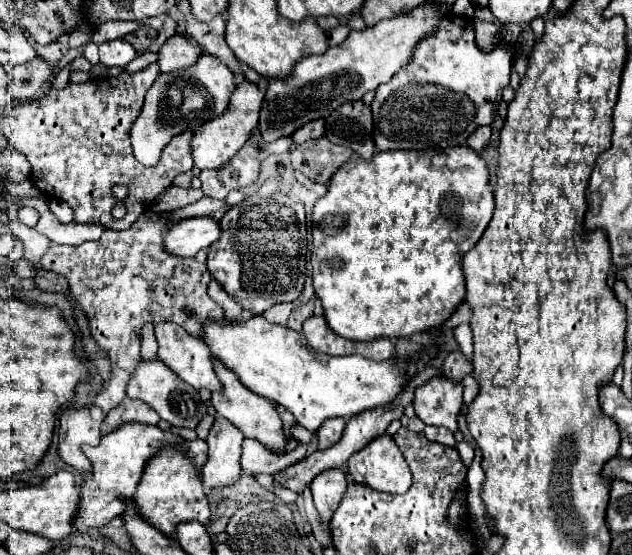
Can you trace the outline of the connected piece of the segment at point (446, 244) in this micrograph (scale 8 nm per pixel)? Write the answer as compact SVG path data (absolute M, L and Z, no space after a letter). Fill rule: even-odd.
M465 145L449 147L449 149L425 149L425 151L379 151L373 155L373 161L363 161L361 157L353 157L331 177L329 191L325 197L321 197L313 207L311 217L311 233L313 233L313 251L311 251L311 271L313 271L313 289L323 305L323 315L331 331L335 331L339 337L351 339L351 341L373 341L379 337L399 339L399 337L411 337L415 333L433 329L441 323L445 323L451 313L463 303L465 299L465 277L463 277L463 265L461 259L467 251L473 249L473 245L479 241L479 237L485 233L491 217L493 217L493 189L489 185L489 169L485 161L475 155Z

